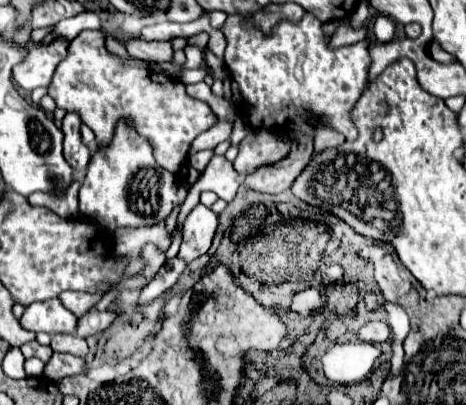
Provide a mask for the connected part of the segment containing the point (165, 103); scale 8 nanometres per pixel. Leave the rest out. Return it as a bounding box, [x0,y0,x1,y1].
[49,32,217,176]

